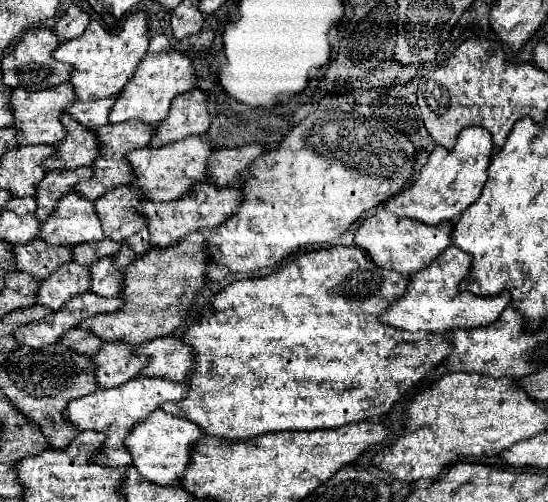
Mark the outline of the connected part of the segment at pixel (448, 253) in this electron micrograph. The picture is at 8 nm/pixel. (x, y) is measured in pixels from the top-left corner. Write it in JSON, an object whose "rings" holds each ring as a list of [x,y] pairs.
{"rings":[[[449,246],[427,268],[409,276],[405,294],[389,304],[383,314],[379,314],[379,322],[401,330],[425,330],[435,334],[447,334],[457,328],[481,328],[485,324],[493,324],[493,320],[497,320],[497,316],[511,302],[509,294],[481,298],[471,292],[459,292],[459,282],[469,274],[469,268],[471,256],[455,246]]]}

